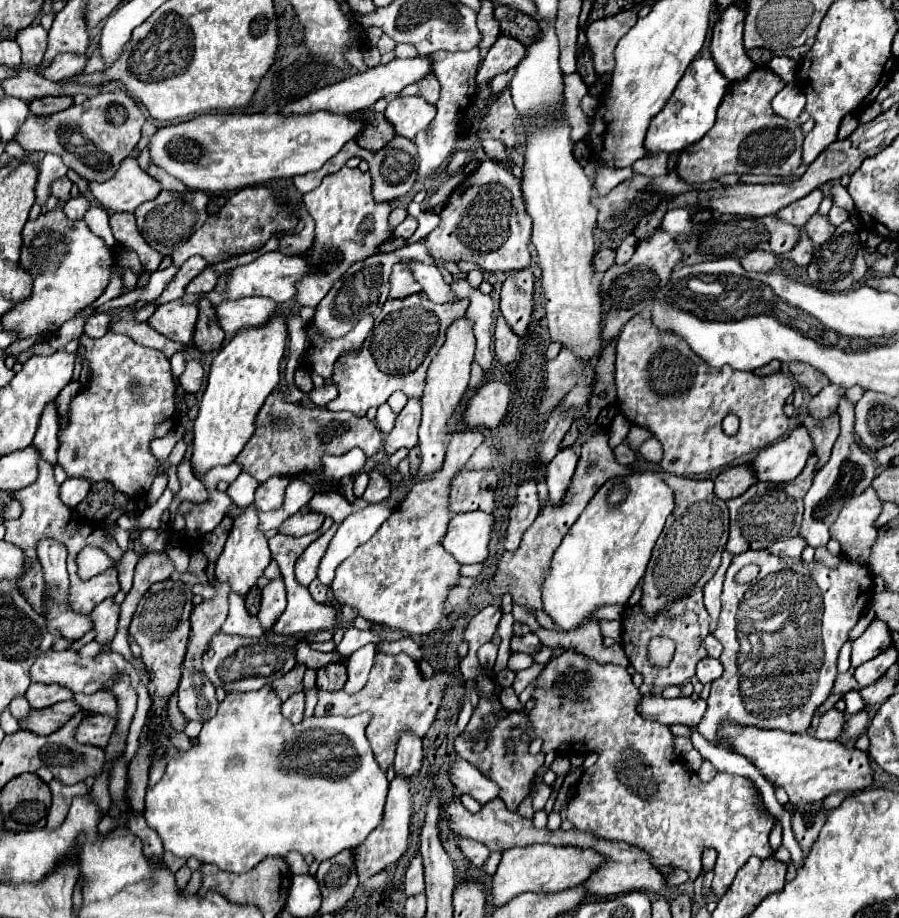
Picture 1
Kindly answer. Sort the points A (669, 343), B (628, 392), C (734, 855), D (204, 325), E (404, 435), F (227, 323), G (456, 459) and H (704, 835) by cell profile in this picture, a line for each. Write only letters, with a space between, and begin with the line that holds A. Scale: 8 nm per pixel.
A B
C H
D
E
F
G

